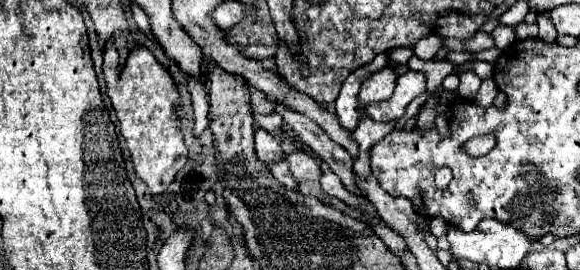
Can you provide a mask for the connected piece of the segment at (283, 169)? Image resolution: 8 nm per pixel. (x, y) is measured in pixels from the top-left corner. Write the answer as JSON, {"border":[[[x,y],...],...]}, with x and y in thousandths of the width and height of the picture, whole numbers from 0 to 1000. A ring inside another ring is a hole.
{"border":[[[481,596],[471,611],[471,656],[488,678],[498,707],[516,707],[516,670],[505,656],[505,641],[498,641],[498,604],[495,596]]]}

